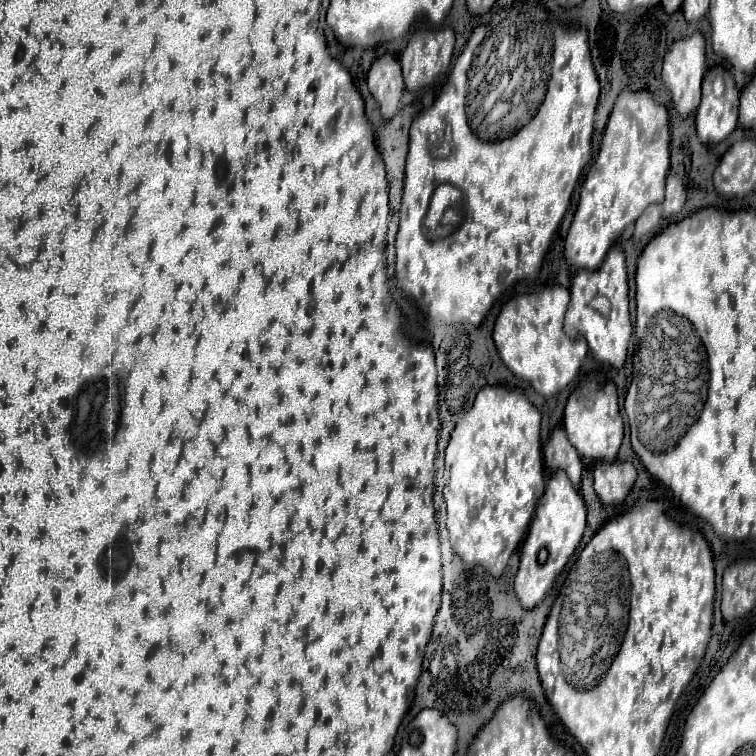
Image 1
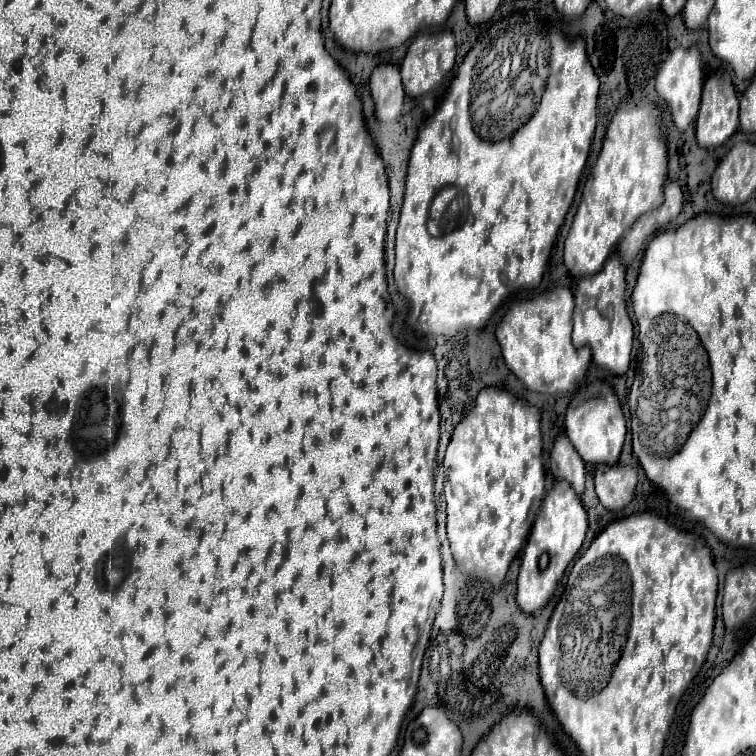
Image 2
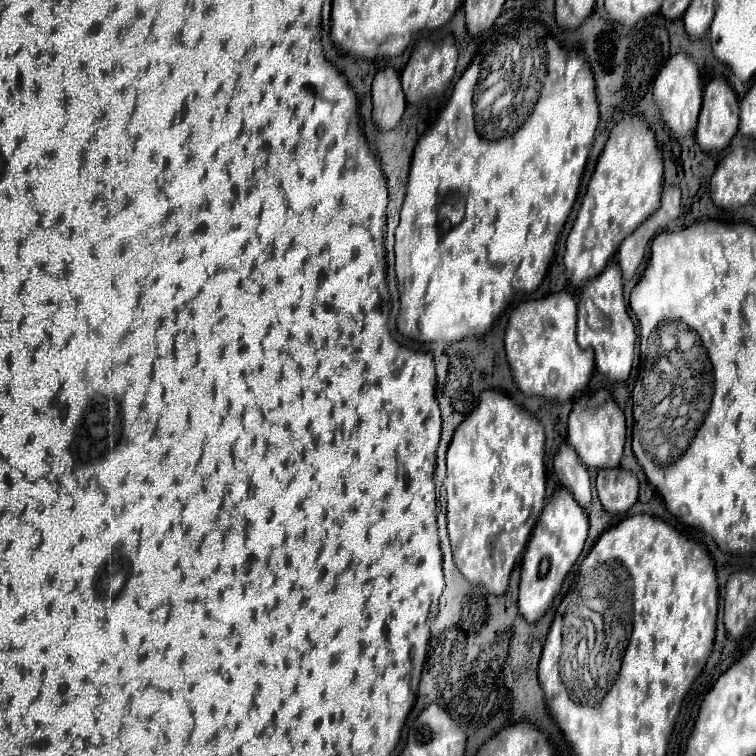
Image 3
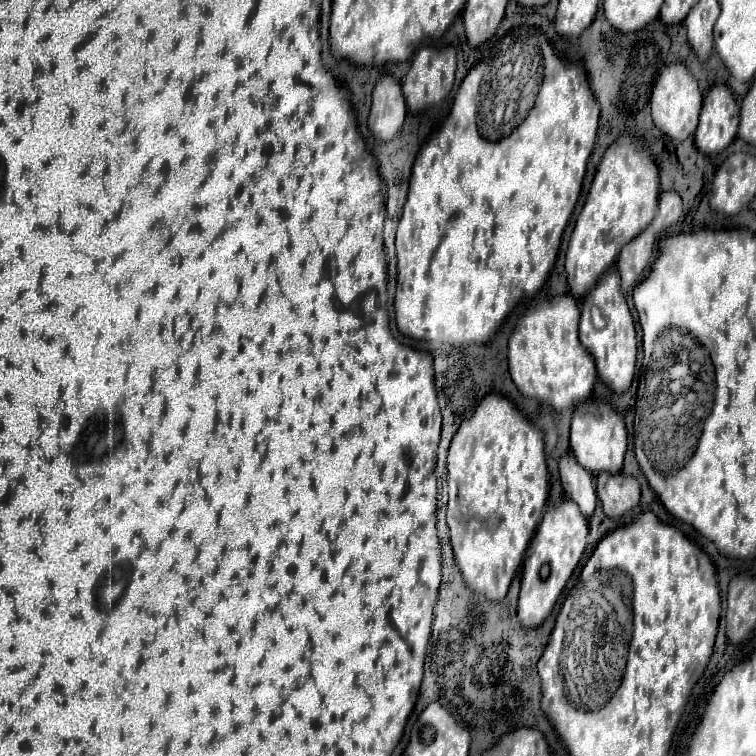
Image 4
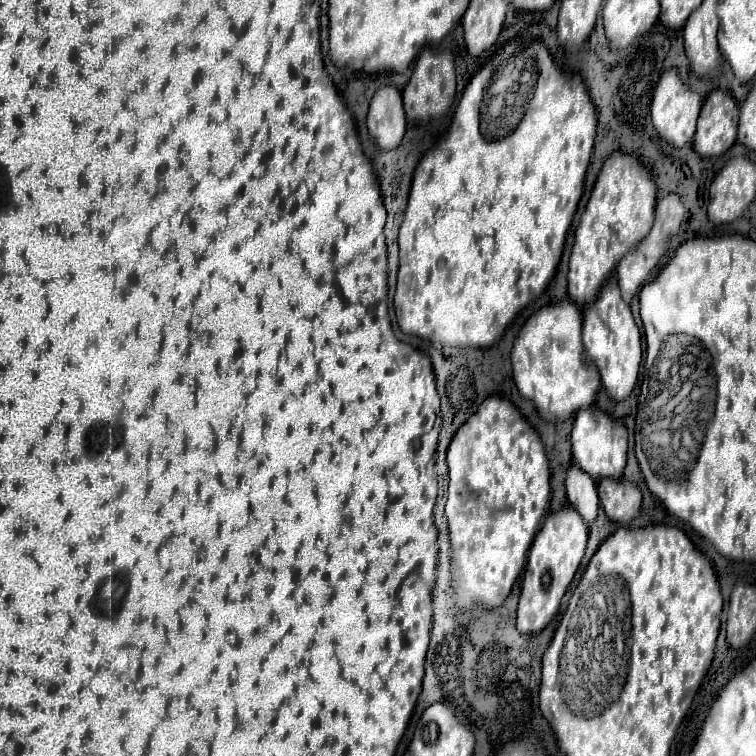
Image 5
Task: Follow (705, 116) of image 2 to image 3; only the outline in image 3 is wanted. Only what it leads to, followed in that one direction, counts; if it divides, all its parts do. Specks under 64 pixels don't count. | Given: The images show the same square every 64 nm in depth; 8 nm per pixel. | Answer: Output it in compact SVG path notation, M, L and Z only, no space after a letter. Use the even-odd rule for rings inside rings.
M712 78L704 88L696 142L702 150L722 150L738 130L738 96L726 78Z

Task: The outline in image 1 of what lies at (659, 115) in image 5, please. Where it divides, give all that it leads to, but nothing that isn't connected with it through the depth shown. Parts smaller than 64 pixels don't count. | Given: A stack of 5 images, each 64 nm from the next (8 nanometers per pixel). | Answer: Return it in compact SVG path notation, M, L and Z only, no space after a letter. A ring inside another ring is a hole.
M694 32L692 36L674 42L672 48L668 50L668 56L664 56L662 80L682 118L694 112L700 104L700 84L702 84L704 72L706 72L706 40L702 32Z

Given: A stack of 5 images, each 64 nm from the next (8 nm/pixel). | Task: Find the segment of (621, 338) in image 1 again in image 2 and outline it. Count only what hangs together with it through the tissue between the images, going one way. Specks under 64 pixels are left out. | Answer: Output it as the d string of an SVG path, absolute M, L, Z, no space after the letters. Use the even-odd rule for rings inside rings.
M614 252L608 256L604 268L596 276L582 276L576 282L574 292L574 314L572 314L572 342L582 348L588 344L592 348L592 360L612 374L624 374L630 364L630 350L634 338L634 326L626 310L626 268L620 260L620 254Z

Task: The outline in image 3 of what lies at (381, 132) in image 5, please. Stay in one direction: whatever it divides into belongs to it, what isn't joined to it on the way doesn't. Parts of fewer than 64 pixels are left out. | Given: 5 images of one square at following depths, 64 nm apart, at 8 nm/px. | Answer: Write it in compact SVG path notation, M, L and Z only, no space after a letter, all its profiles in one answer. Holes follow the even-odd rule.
M384 68L372 82L372 120L380 130L394 128L406 108L406 98L400 86L400 74L394 68Z

